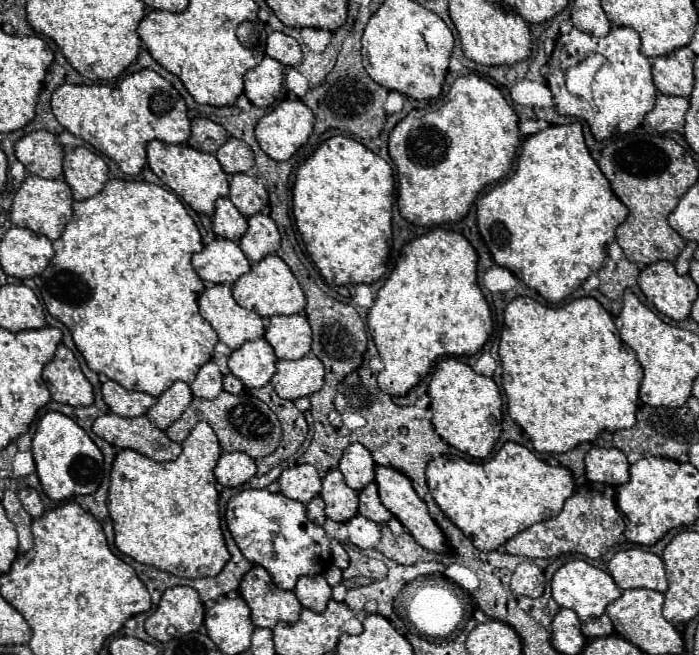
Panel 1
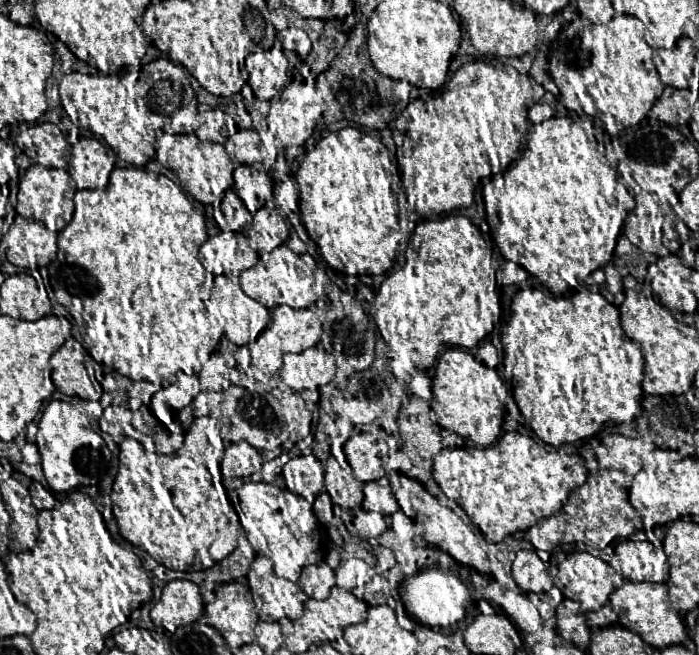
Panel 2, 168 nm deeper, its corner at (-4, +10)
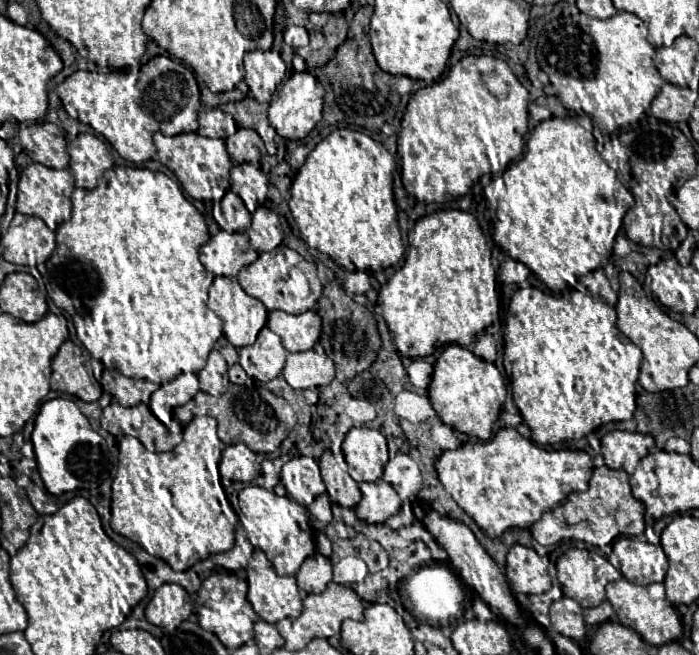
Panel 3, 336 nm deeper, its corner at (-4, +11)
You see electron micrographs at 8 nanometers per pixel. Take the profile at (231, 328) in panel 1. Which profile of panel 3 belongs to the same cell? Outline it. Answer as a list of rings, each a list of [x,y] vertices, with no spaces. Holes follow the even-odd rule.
[[[217,276],[209,288],[209,300],[207,306],[223,320],[223,334],[225,338],[235,346],[243,348],[255,342],[259,330],[267,322],[267,308],[253,296],[245,294],[245,290],[239,286],[237,278],[227,278],[227,276]]]

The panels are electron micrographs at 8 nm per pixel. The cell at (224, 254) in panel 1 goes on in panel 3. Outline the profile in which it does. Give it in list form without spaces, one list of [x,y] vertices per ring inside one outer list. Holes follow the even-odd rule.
[[[217,232],[199,248],[199,260],[215,276],[237,276],[237,272],[255,262],[259,252],[251,248],[249,238],[239,232]]]

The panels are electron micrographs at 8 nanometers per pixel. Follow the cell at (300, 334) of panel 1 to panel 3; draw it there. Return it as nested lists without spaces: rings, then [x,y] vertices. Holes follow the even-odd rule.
[[[281,310],[269,312],[267,326],[283,340],[287,352],[311,350],[321,334],[321,318],[317,312],[287,314]]]

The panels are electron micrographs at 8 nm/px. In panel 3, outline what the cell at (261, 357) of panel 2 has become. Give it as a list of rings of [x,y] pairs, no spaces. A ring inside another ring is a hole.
[[[265,326],[253,346],[245,346],[239,350],[239,364],[243,366],[247,376],[269,382],[281,374],[285,356],[287,350],[283,348],[281,338]]]

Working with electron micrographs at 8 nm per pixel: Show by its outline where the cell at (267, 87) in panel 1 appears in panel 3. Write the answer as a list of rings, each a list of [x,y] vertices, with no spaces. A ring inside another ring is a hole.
[[[255,50],[245,54],[245,82],[257,102],[269,102],[285,78],[285,62],[275,50]]]

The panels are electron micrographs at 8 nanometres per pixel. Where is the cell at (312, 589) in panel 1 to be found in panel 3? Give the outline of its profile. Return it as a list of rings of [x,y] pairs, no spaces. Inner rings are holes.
[[[315,552],[301,564],[301,568],[297,572],[297,586],[301,590],[305,590],[307,594],[311,594],[311,592],[319,594],[331,582],[331,578],[333,578],[333,572],[331,572],[329,558]]]

